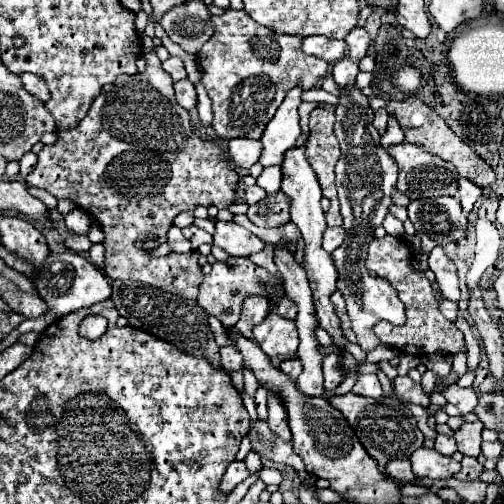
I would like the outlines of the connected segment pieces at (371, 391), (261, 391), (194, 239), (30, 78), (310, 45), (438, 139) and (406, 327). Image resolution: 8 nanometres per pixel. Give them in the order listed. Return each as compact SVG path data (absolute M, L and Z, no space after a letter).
M360 375L356 379L356 385L354 385L352 393L364 395L364 397L374 397L374 399L378 399L378 397L384 395L382 387L380 387L380 381L378 381L376 375Z
M264 385L258 387L256 395L254 395L254 401L256 401L256 411L258 415L262 415L262 419L268 417L268 409L266 409L266 397L268 397L268 391L264 389Z
M190 225L188 229L190 229L190 233L192 233L192 237L190 237L190 243L192 243L192 249L198 249L198 247L200 247L202 243L212 243L212 235L208 235L206 231L198 229L196 225Z
M24 73L24 75L20 75L20 79L22 79L22 83L24 83L24 87L28 89L28 93L32 93L34 97L38 97L40 101L48 101L48 97L50 97L50 91L48 91L48 87L46 87L46 81L40 77L40 75L32 75L32 73Z
M314 35L314 37L304 37L304 53L320 57L328 63L336 63L344 57L346 41L338 39L328 39L324 35Z
M372 97L372 109L380 109L380 107L386 107L400 123L404 135L406 135L406 141L408 143L414 143L414 145L420 145L424 147L426 151L432 151L436 153L438 157L442 157L444 161L450 161L456 165L458 173L466 179L470 179L474 185L478 187L486 187L490 183L496 181L496 173L492 171L492 167L488 167L466 143L462 143L454 131L444 123L444 119L440 119L426 103L422 103L418 97L406 97L404 101L384 101L384 99L378 99L378 97Z
M392 235L374 239L368 245L366 269L374 271L382 279L388 279L396 287L400 301L406 305L406 323L404 325L392 325L388 321L378 321L374 325L374 333L382 343L388 343L390 347L398 349L400 353L412 353L412 355L430 355L430 353L438 353L438 351L454 355L454 353L466 349L460 329L440 313L432 283L424 277L424 273L414 271L412 253L404 239L398 239Z

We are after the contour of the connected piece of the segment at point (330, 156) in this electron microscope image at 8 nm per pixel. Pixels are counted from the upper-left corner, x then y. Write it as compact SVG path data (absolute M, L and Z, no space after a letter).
M316 107L310 113L310 137L306 141L306 157L318 177L322 195L330 199L330 209L326 211L328 227L340 227L342 215L334 187L334 167L340 159L340 147L334 135L334 111Z

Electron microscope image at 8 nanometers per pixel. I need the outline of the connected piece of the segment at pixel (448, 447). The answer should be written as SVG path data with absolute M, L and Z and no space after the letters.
M436 435L436 445L434 449L442 455L452 455L456 451L456 441L448 435Z

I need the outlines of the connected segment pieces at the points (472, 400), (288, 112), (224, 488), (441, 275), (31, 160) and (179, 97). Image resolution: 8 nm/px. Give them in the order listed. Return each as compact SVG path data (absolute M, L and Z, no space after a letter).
M448 385L444 389L444 397L448 399L448 403L456 405L460 409L460 413L464 413L464 415L470 413L476 407L476 403L478 403L478 395L474 393L472 387L462 389L458 385Z
M300 85L290 89L282 105L278 107L276 115L268 123L264 135L262 135L262 157L260 163L264 167L268 165L278 165L284 159L284 153L294 147L296 139L300 137L300 123L298 123L298 105L302 103L300 99L302 89Z
M232 461L232 465L228 465L228 469L226 469L226 473L224 473L222 481L220 481L220 491L228 495L228 493L230 493L238 483L242 483L248 475L250 475L250 473L248 473L248 469L246 469L246 465L244 465L242 461Z
M434 247L430 257L428 257L428 265L436 275L436 281L442 289L442 295L450 301L458 301L460 299L460 287L458 287L458 275L456 275L456 265L446 257L446 253L442 251L442 247Z
M30 151L30 153L26 153L26 155L20 159L20 175L22 175L22 177L30 175L30 173L34 171L34 167L36 167L36 155Z
M188 77L176 81L174 89L176 89L176 101L178 101L178 105L182 105L184 109L196 107L196 91L194 91L194 85L192 85L192 81Z

